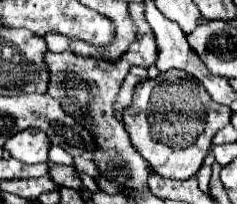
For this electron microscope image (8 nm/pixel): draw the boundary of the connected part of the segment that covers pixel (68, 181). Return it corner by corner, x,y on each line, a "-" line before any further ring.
47,162
47,164
49,164
49,176
57,184
63,184
67,188
83,188
83,184
79,180
79,172
75,168
59,166
59,164
53,164
53,162

